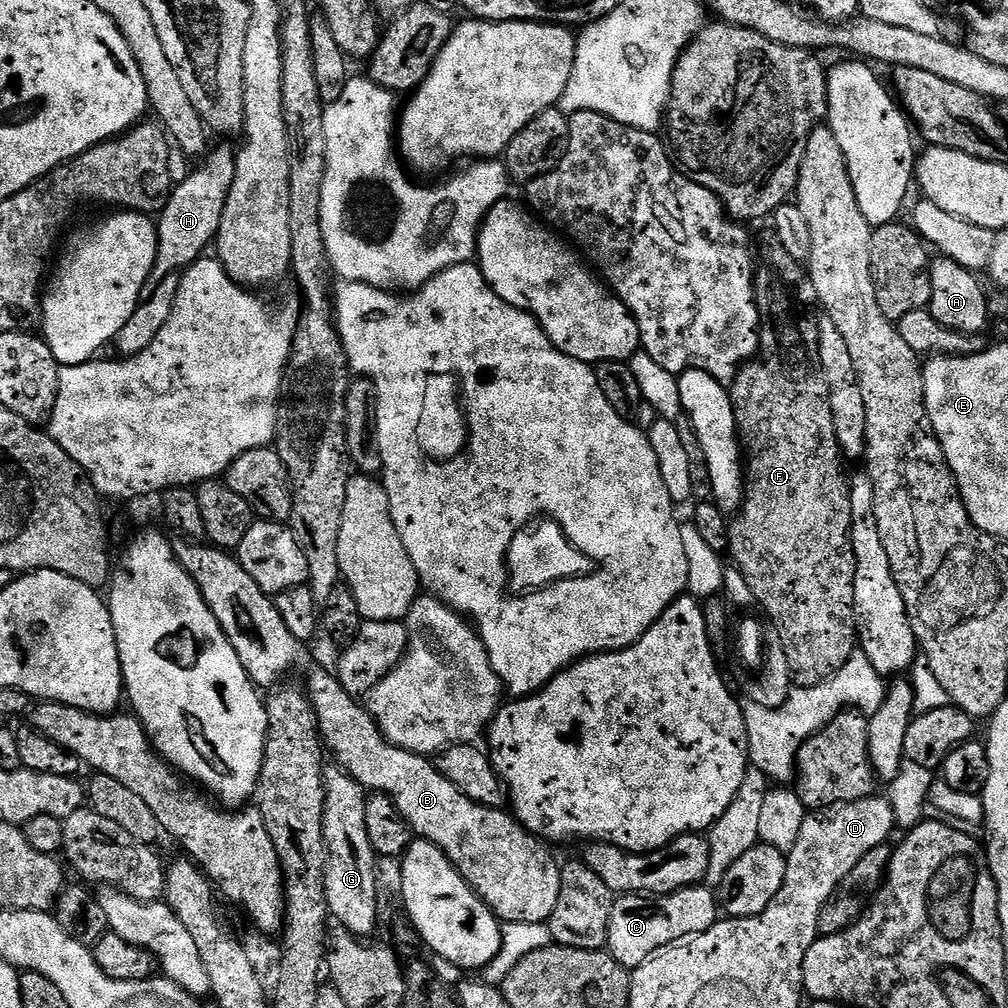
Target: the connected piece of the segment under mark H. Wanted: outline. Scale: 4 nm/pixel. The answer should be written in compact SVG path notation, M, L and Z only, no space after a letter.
M228 146L213 147L203 159L200 170L193 169L189 176L179 181L173 189L167 206L160 213L157 221L159 234L158 254L155 256L155 265L151 268L147 281L143 283L141 301L149 301L154 296L158 286L167 277L182 272L189 265L195 264L207 246L215 241L220 229L222 211L230 186L233 185L234 170L236 169L235 149Z

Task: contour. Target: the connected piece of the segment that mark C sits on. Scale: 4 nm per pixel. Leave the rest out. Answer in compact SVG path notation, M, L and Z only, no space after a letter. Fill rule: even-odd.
M707 886L683 888L665 896L624 894L612 902L606 950L623 968L631 970L651 960L666 946L678 942L678 938L710 930L717 919L718 896Z

